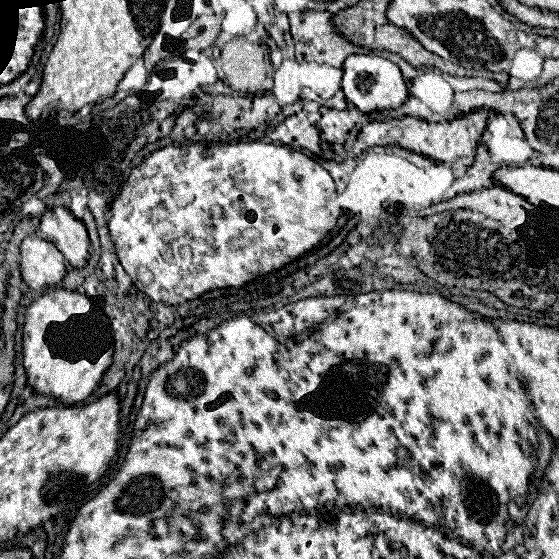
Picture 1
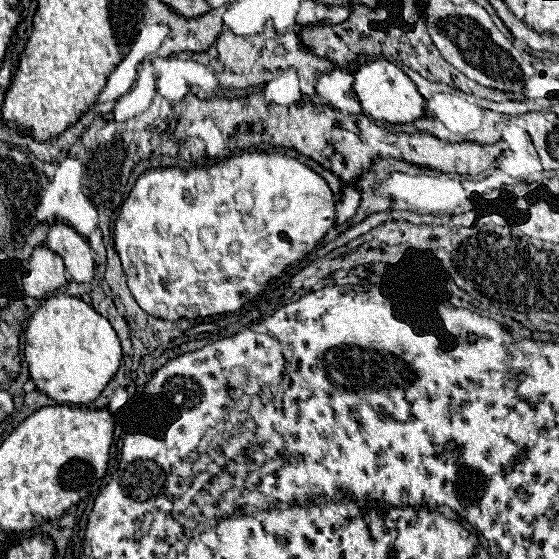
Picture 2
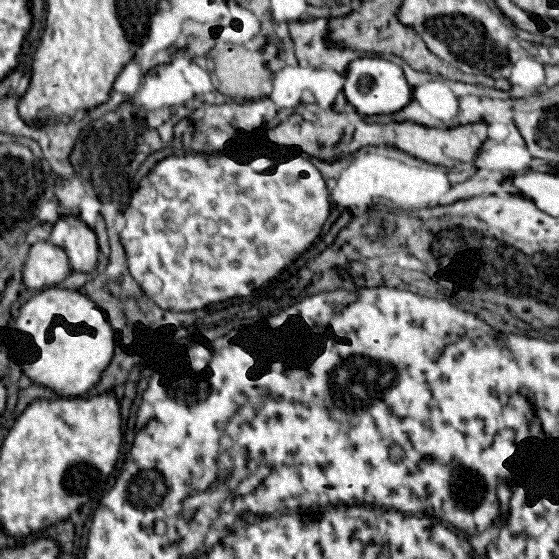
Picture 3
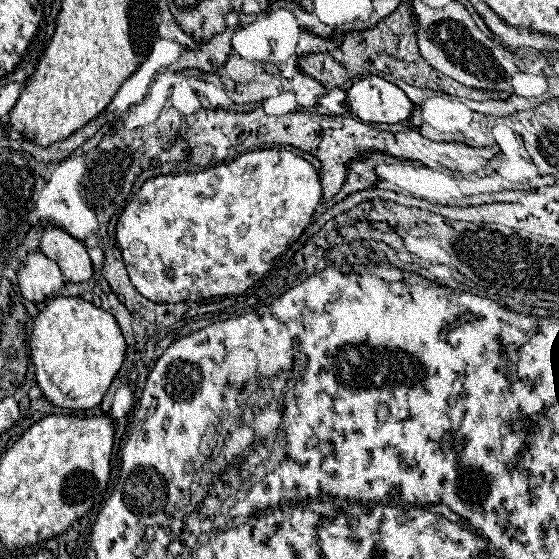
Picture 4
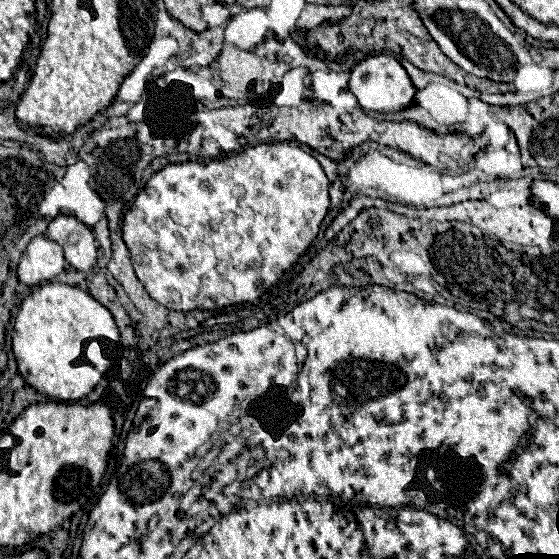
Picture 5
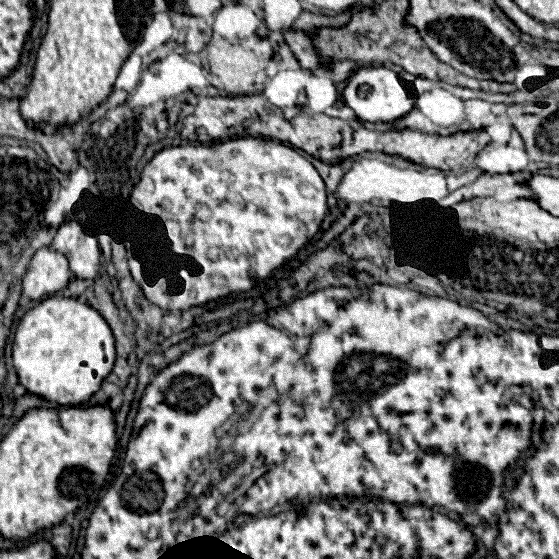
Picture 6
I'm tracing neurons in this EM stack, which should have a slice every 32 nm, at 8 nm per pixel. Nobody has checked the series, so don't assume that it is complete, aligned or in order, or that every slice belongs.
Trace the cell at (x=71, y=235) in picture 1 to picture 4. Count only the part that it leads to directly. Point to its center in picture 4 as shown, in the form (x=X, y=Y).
(x=72, y=256)

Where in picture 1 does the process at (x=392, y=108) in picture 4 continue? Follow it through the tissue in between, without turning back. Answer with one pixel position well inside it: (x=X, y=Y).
(x=370, y=82)

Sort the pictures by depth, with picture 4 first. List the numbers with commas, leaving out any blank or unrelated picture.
4, 2, 5, 6, 3, 1

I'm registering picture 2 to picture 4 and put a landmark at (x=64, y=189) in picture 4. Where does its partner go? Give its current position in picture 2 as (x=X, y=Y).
(x=68, y=188)

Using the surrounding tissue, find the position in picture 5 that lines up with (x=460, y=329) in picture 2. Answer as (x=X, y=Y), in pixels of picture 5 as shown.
(x=447, y=326)

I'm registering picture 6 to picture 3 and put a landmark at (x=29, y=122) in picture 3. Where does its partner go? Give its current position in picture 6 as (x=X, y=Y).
(x=33, y=122)

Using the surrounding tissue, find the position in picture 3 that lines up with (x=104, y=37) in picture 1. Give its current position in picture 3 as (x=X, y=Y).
(x=91, y=36)

